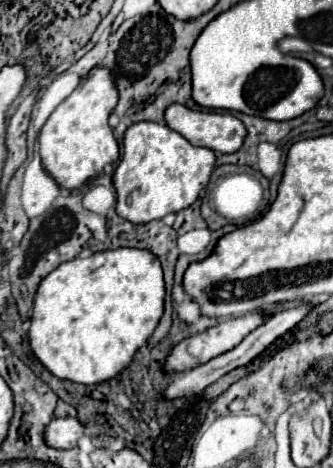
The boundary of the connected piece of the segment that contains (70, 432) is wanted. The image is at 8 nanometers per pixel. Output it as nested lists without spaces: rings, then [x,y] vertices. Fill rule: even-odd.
[[[54,418],[46,426],[46,444],[52,448],[74,448],[84,434],[84,426],[78,418]]]

